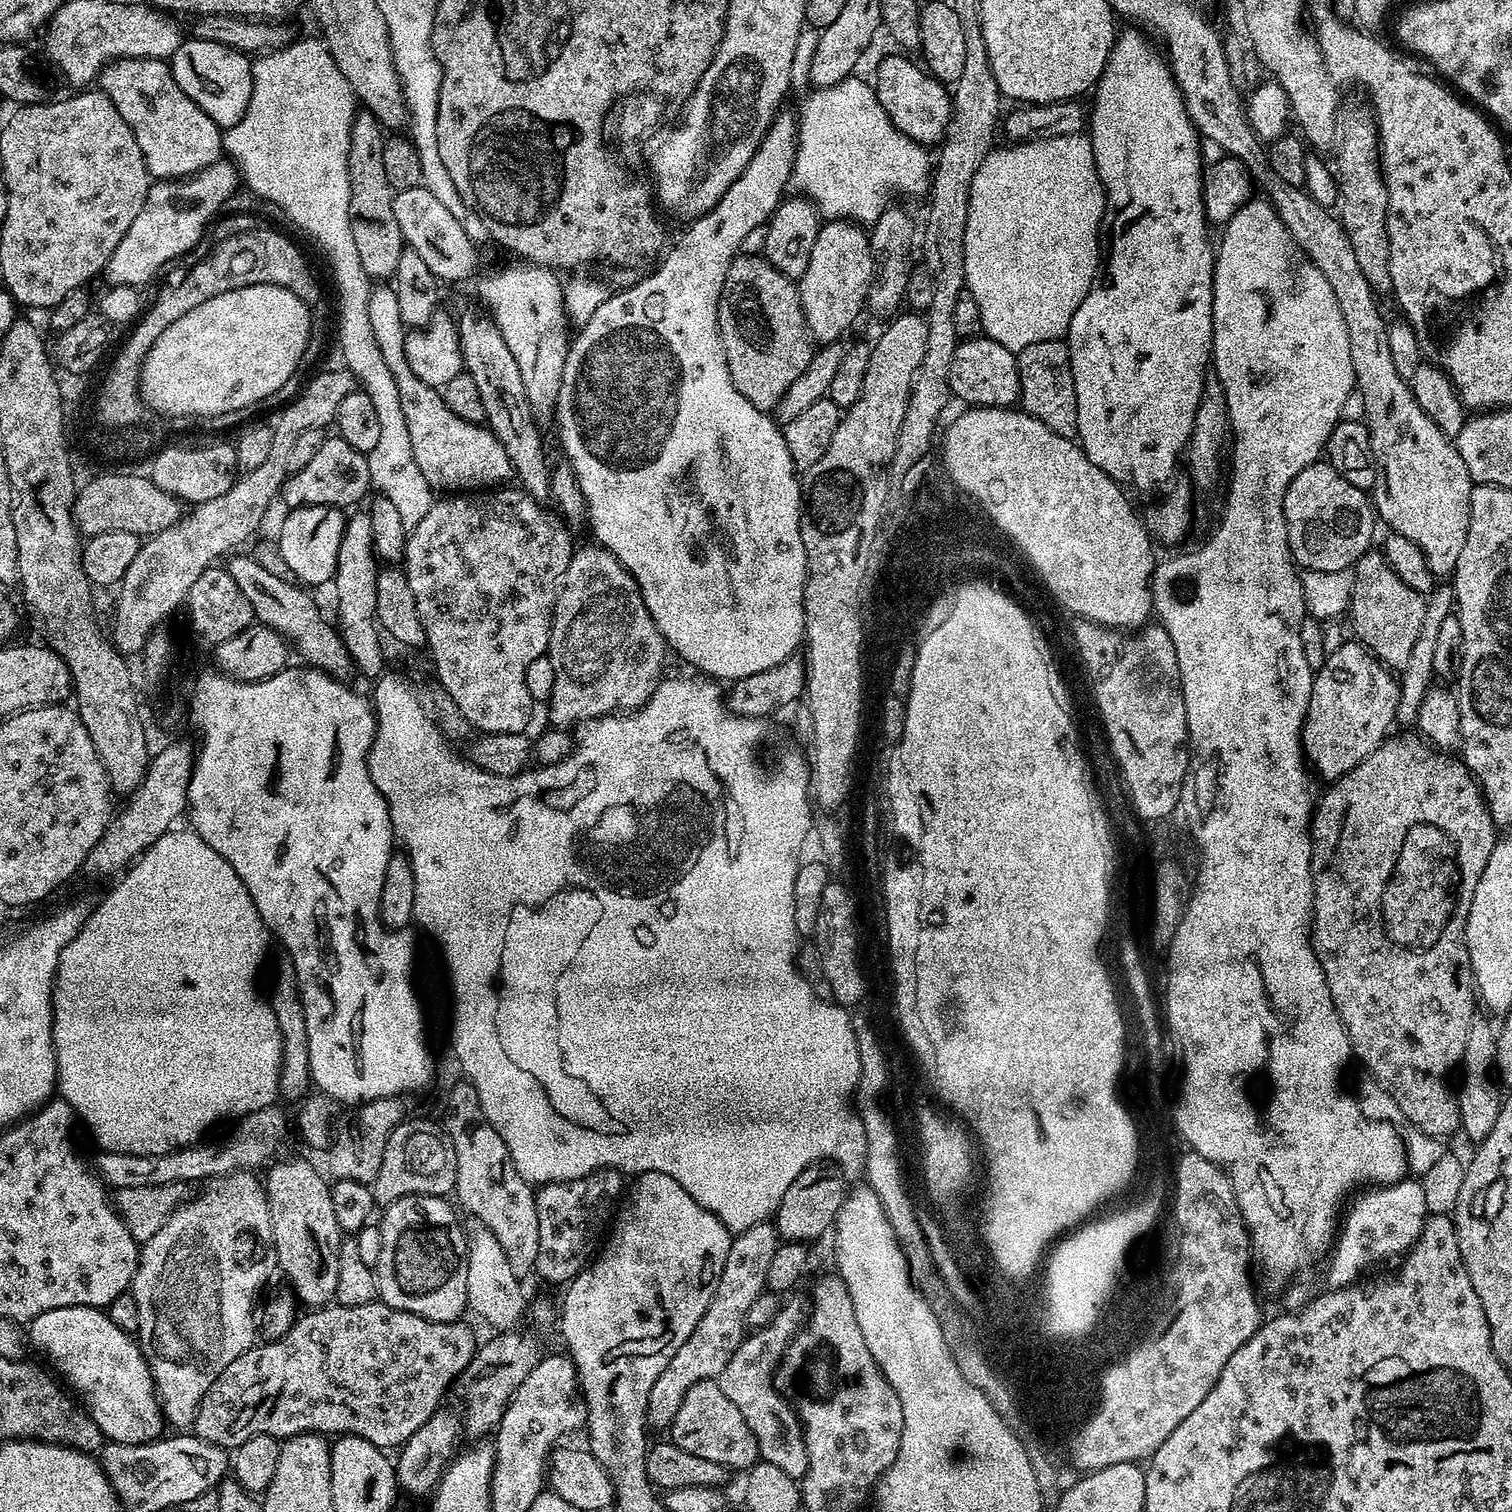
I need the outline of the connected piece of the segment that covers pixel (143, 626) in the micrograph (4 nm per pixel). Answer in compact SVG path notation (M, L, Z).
M347 370L340 372L320 372L304 389L300 392L297 400L292 400L280 412L280 417L272 424L274 439L270 445L270 455L262 461L262 466L256 466L254 470L237 475L230 490L226 494L218 494L218 498L210 498L210 502L202 502L191 507L184 515L181 515L174 526L166 526L157 536L149 536L140 545L140 550L126 574L117 585L114 608L110 618L110 630L108 636L113 647L119 649L125 656L141 653L145 642L152 631L155 631L164 618L168 617L179 605L185 603L188 592L194 582L208 569L213 567L220 556L227 557L235 553L239 544L247 545L249 541L257 535L260 523L264 520L264 515L268 512L268 507L284 491L284 481L288 479L290 473L286 466L286 454L290 454L290 446L294 446L294 441L298 439L298 434L311 428L327 429L335 421L338 414L338 406L342 406L342 398L346 398L357 387L355 376Z

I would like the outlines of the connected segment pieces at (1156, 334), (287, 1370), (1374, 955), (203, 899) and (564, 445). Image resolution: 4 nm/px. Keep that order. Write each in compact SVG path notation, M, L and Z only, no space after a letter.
M1128 26L1124 32L1121 31L1117 35L1116 40L1112 43L1112 49L1108 55L1106 66L1100 75L1100 81L1096 84L1094 89L1094 97L1096 101L1092 104L1092 112L1090 108L1090 139L1092 142L1092 153L1094 154L1094 162L1098 170L1098 178L1104 187L1104 218L1102 221L1102 259L1100 261L1100 270L1096 277L1092 288L1086 294L1086 298L1082 298L1082 306L1078 306L1078 310L1074 310L1074 318L1070 318L1070 326L1068 327L1068 335L1066 343L1068 345L1068 353L1070 354L1070 366L1074 374L1074 394L1078 402L1078 430L1076 435L1078 443L1083 448L1084 453L1090 458L1090 462L1098 470L1105 472L1111 480L1116 481L1121 486L1127 486L1129 489L1137 488L1140 492L1152 492L1155 488L1163 489L1168 479L1176 472L1176 463L1181 463L1182 453L1187 449L1188 439L1192 433L1194 426L1194 414L1198 414L1198 402L1202 398L1202 390L1204 389L1204 374L1209 367L1212 359L1212 287L1214 286L1214 266L1216 265L1216 254L1214 251L1214 244L1208 241L1208 231L1210 225L1207 218L1204 216L1204 199L1202 198L1202 186L1204 185L1204 170L1205 165L1200 164L1200 144L1202 145L1201 137L1198 135L1195 126L1192 124L1190 117L1187 116L1187 111L1184 109L1183 95L1180 93L1179 87L1176 84L1175 78L1172 76L1172 71L1169 68L1169 62L1160 52L1143 36L1141 29L1136 26Z
M373 1302L363 1304L362 1306L321 1306L315 1310L308 1310L297 1319L291 1330L285 1336L278 1340L269 1340L267 1342L257 1343L255 1346L248 1348L241 1356L234 1358L222 1374L206 1390L202 1402L198 1406L196 1423L194 1425L194 1435L199 1440L205 1440L211 1444L216 1444L219 1448L225 1450L235 1450L246 1442L246 1438L254 1438L258 1434L275 1436L277 1438L287 1438L290 1436L301 1436L303 1434L343 1434L346 1436L357 1436L366 1438L376 1448L385 1450L399 1449L405 1442L418 1431L424 1423L434 1415L437 1408L441 1407L444 1395L448 1392L448 1387L455 1385L460 1376L466 1370L466 1366L472 1360L472 1355L478 1347L478 1339L470 1329L464 1325L463 1319L451 1320L450 1322L434 1322L422 1318L418 1314L403 1312L397 1308L391 1308L388 1304Z
M1389 735L1385 740L1374 749L1368 757L1362 762L1358 762L1358 766L1354 766L1354 770L1350 770L1346 775L1340 777L1331 785L1332 788L1324 797L1319 797L1318 803L1315 805L1312 813L1312 914L1314 917L1314 927L1312 930L1312 948L1316 951L1316 957L1320 960L1322 970L1326 974L1326 986L1330 986L1330 994L1334 1006L1338 1010L1340 1020L1344 1023L1344 1029L1348 1035L1348 1040L1352 1043L1352 1056L1355 1059L1360 1059L1366 1067L1369 1068L1371 1079L1377 1080L1382 1087L1390 1093L1394 1098L1394 1102L1398 1102L1398 1110L1402 1110L1405 1121L1413 1124L1418 1130L1422 1130L1428 1136L1437 1138L1445 1138L1444 1136L1452 1136L1455 1132L1461 1131L1460 1126L1460 1102L1457 1093L1448 1085L1448 1075L1452 1072L1452 1067L1459 1065L1464 1059L1464 1051L1466 1050L1466 1034L1470 1034L1470 1018L1473 1013L1478 1010L1478 993L1472 975L1472 963L1470 962L1470 954L1468 953L1468 943L1464 937L1466 930L1466 922L1470 914L1470 902L1474 902L1474 890L1478 890L1478 882L1482 878L1482 870L1486 870L1486 862L1490 862L1490 854L1494 850L1498 839L1498 826L1493 823L1492 815L1488 809L1488 805L1484 803L1484 794L1480 791L1480 786L1476 782L1476 777L1473 776L1469 768L1464 764L1463 759L1457 758L1455 755L1439 751L1432 747L1427 740L1419 735L1413 736L1395 736Z
M169 830L166 834L162 834L162 838L158 838L158 842L154 842L143 856L139 857L115 881L116 884L112 888L112 893L101 902L97 908L93 907L88 913L88 921L82 926L82 930L78 930L78 934L72 941L62 950L60 961L56 967L56 979L54 981L54 991L52 994L52 1002L54 1005L54 1015L52 1018L52 1044L56 1047L56 1074L58 1077L59 1095L72 1107L73 1113L82 1123L88 1127L88 1132L101 1145L99 1146L106 1152L121 1152L122 1154L142 1154L143 1156L157 1156L158 1154L166 1154L174 1152L178 1148L186 1148L193 1144L201 1143L205 1139L204 1136L219 1120L224 1120L227 1116L236 1116L239 1112L248 1112L255 1114L258 1110L269 1108L271 1104L277 1103L280 1091L280 1063L282 1062L282 1042L284 1035L278 1028L278 1018L274 1018L271 1003L267 999L260 997L260 992L256 989L256 975L260 972L260 963L264 960L264 944L260 941L260 932L262 933L262 925L260 915L254 906L254 902L250 898L250 894L246 890L246 886L238 878L238 874L234 874L234 866L230 866L230 862L226 862L226 858L222 858L222 854L218 854L218 850L210 850L210 846L206 846L206 842L202 842L202 838L198 833L191 830L185 832L176 832L177 830Z
M787 110L777 114L760 140L754 158L750 158L746 170L742 170L730 190L722 194L719 202L706 215L685 227L688 229L681 234L680 241L663 253L664 261L645 280L621 292L613 291L608 300L594 312L594 316L579 325L577 332L580 333L571 337L568 346L568 357L562 370L562 382L554 409L554 421L560 431L560 448L564 451L563 459L571 466L584 495L584 505L588 508L586 524L592 527L596 535L595 543L607 552L612 552L614 558L626 566L642 594L642 602L646 602L648 616L654 618L654 626L658 626L665 645L671 651L673 648L686 663L693 664L700 671L697 673L717 682L744 680L750 674L778 666L782 661L797 655L796 647L801 647L804 638L804 583L808 577L808 563L806 546L802 546L800 533L798 469L790 458L781 425L767 411L738 394L738 386L734 386L726 366L726 350L718 330L718 298L726 282L726 270L730 270L736 257L741 255L742 238L746 238L750 230L767 225L776 207L785 199L784 187L789 187L796 157L797 123L797 117L793 113L791 116Z

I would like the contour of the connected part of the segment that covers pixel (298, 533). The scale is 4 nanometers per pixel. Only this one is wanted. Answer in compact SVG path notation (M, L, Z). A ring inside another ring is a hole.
M306 506L294 508L280 524L278 543L282 556L301 585L326 585L333 579L338 562L338 546L346 538L344 532L345 513L330 506Z

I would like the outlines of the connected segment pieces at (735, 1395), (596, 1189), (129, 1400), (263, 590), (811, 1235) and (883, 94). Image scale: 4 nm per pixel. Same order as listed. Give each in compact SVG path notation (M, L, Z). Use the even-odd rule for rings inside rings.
M785 1299L780 1305L778 1314L765 1328L755 1329L745 1335L743 1342L734 1350L730 1362L726 1362L726 1370L718 1377L722 1394L738 1406L742 1418L746 1418L746 1426L750 1426L750 1434L754 1434L754 1442L760 1451L759 1459L770 1466L778 1466L778 1470L790 1474L797 1482L803 1480L808 1469L808 1455L804 1430L800 1419L783 1392L776 1387L776 1368L784 1357L789 1342L806 1323L806 1304L800 1300Z
M600 1168L597 1172L577 1180L541 1184L535 1189L538 1212L538 1256L535 1275L540 1275L552 1284L564 1286L583 1268L588 1267L605 1235L606 1225L625 1191L624 1180L625 1177L616 1169Z
M62 1306L58 1310L46 1310L46 1314L38 1314L38 1318L30 1322L26 1336L31 1347L33 1344L34 1347L41 1348L52 1359L51 1367L61 1377L64 1375L68 1379L67 1387L79 1397L83 1407L87 1408L94 1418L94 1422L98 1422L98 1430L102 1430L105 1441L114 1444L149 1444L152 1440L161 1439L163 1432L160 1431L166 1428L166 1421L160 1408L160 1398L156 1395L152 1371L148 1369L139 1343L129 1333L114 1326L105 1309Z
M233 555L227 561L229 564L226 564L226 570L230 578L234 578L238 590L242 590L246 602L250 602L253 617L283 636L295 651L297 648L305 665L318 668L326 675L337 678L344 678L348 671L352 672L354 665L340 632L324 621L319 606L312 601L312 596L308 593L311 591L299 583L270 574L265 567L258 564L253 555L240 555Z
M821 1162L808 1167L790 1184L782 1196L772 1223L777 1236L785 1243L811 1243L835 1223L841 1202L846 1195L846 1178L843 1171L830 1162Z
M904 54L896 55L900 56L888 56L876 68L874 87L878 102L882 110L886 110L890 122L894 122L894 126L902 134L925 146L939 145L952 117L952 97L949 89L944 89L947 87L925 71L919 63L916 65L912 61L915 59Z

